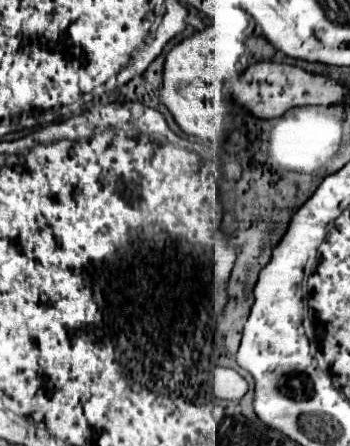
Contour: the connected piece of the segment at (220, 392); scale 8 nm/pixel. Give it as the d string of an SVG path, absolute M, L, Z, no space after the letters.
M216 367L214 369L214 395L218 399L238 401L248 391L248 383L234 369Z

